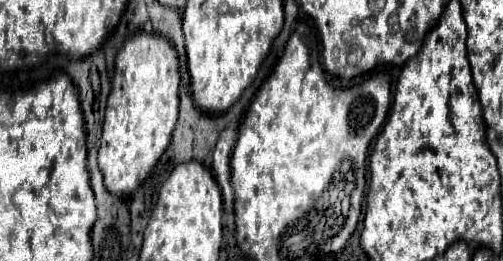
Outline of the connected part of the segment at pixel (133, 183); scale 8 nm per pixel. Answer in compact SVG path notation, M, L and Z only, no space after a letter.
M134 34L124 42L116 58L98 154L98 166L110 194L130 198L166 152L178 118L178 88L178 58L166 38L160 34Z

